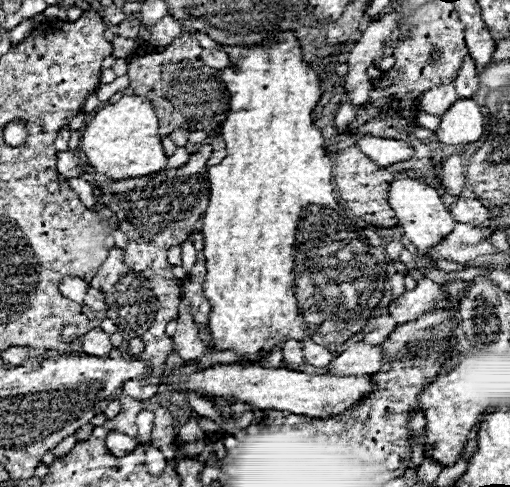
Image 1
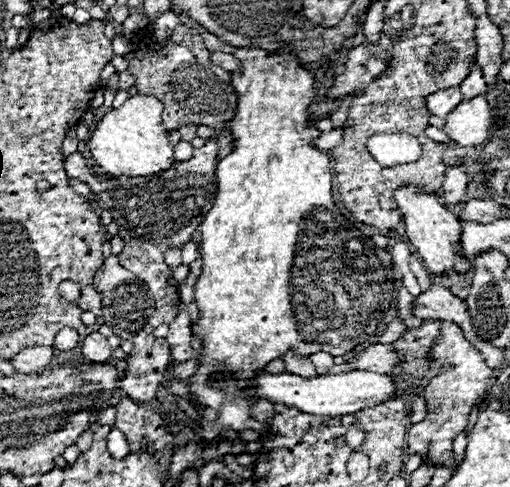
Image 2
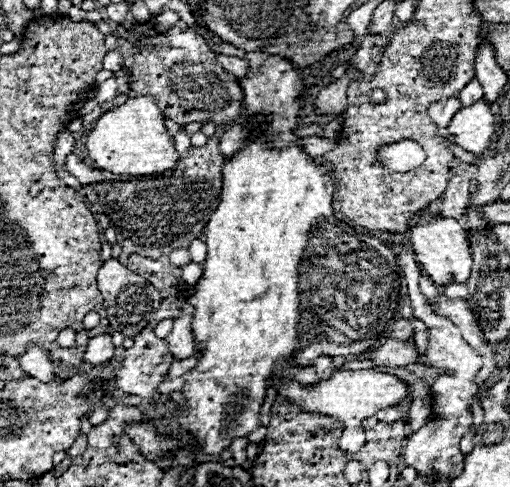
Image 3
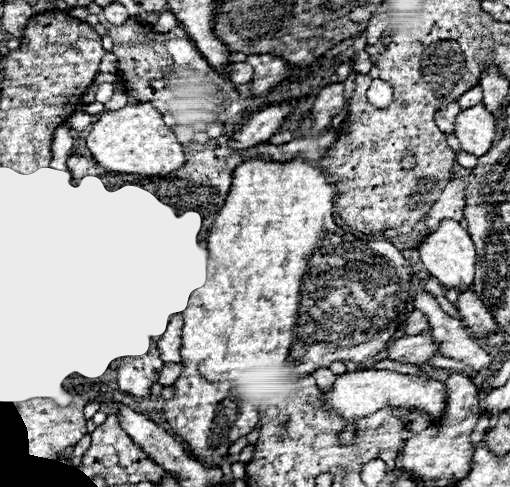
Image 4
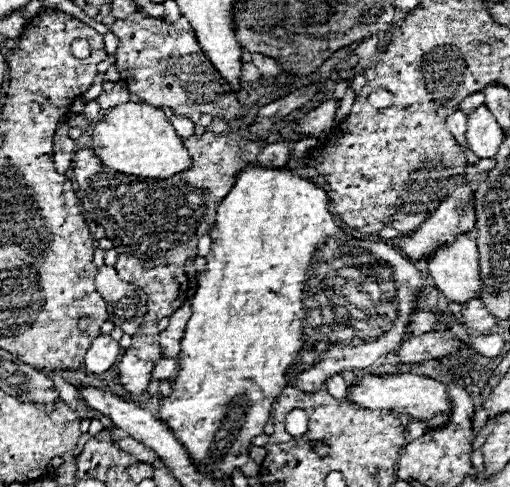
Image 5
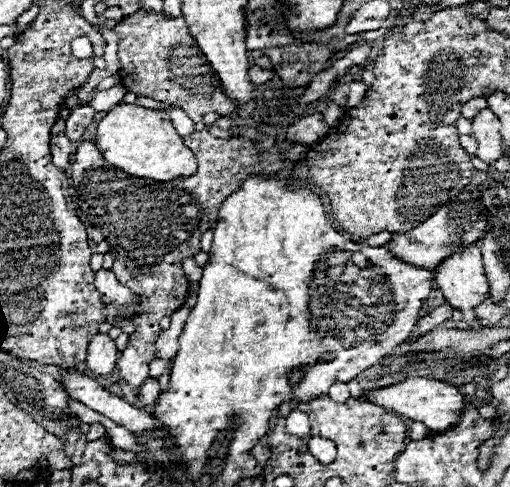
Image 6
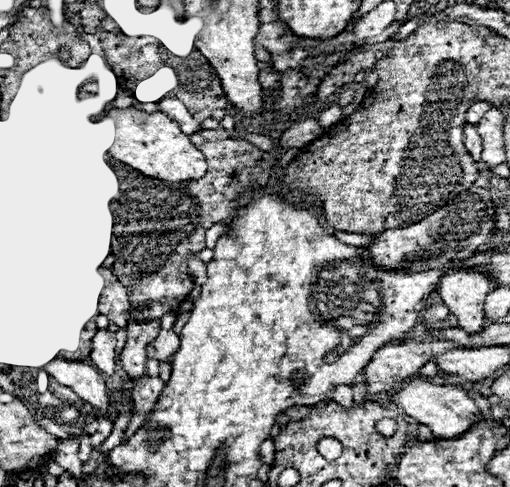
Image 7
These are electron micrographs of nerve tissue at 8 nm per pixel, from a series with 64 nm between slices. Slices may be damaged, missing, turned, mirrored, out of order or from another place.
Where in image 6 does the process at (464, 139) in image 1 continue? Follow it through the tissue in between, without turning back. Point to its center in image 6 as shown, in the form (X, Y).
(486, 126)

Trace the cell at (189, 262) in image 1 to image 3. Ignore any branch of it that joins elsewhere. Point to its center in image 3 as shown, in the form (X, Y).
(199, 250)

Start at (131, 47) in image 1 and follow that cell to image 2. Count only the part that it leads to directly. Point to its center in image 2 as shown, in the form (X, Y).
(121, 45)

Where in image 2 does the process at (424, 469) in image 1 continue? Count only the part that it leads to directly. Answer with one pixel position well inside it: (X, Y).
(422, 477)

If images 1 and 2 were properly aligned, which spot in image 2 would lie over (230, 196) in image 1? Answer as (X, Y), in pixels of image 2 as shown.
(230, 194)

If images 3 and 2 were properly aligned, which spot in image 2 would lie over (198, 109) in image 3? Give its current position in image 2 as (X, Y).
(200, 108)

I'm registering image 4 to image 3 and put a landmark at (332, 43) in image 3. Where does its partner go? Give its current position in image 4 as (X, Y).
(334, 36)

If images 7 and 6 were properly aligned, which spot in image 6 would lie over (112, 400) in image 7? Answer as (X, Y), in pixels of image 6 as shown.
(108, 402)

